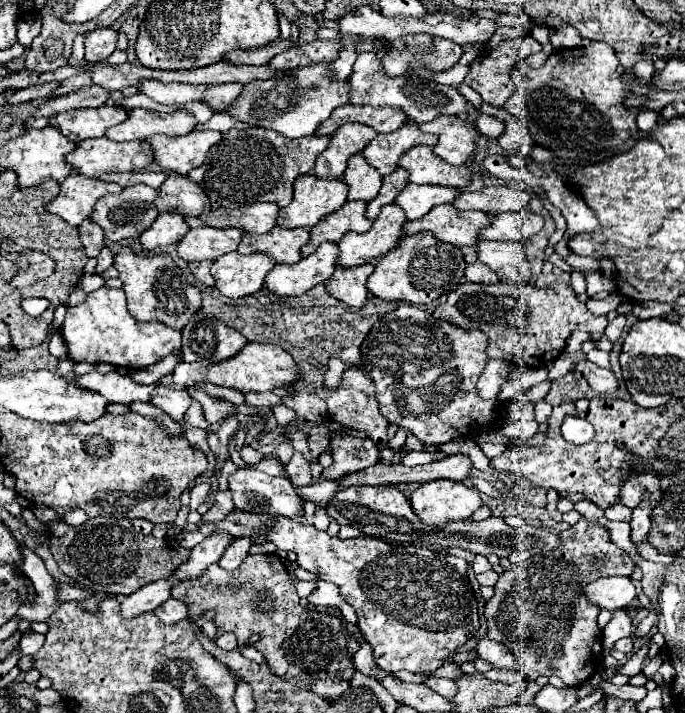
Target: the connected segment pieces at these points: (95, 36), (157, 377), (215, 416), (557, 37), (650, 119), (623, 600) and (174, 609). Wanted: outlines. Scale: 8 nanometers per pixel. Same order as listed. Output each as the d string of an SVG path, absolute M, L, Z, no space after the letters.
M96 28L92 30L86 40L86 62L104 62L116 50L116 30L112 28Z
M166 356L164 360L160 360L160 364L154 364L152 368L146 368L146 370L131 370L130 378L136 384L158 384L164 376L168 376L174 370L174 366L178 362L180 360L176 356Z
M190 388L190 396L202 404L204 416L206 416L206 420L210 424L220 422L224 416L234 416L236 414L236 406L234 404L222 402L222 400L216 400L216 398L210 398L210 396L206 396L206 392L202 392L198 388Z
M562 24L556 26L554 30L550 30L550 44L554 46L554 50L564 50L564 48L578 48L582 46L582 36L578 36L578 30L572 28L570 24Z
M642 110L642 112L638 114L636 122L638 122L638 128L640 128L642 132L650 132L652 128L656 128L656 126L660 124L660 114L654 112L654 110Z
M610 576L610 578L600 578L586 588L588 598L594 604L600 604L606 610L618 610L618 608L628 608L630 602L636 598L634 584L626 576Z
M170 598L170 600L166 600L162 606L158 606L158 608L154 610L154 614L160 616L160 620L162 620L164 624L174 624L174 622L186 618L186 606L184 606L182 602Z

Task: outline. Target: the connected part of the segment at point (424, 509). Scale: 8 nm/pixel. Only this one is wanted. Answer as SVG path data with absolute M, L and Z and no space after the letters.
M438 478L420 484L412 496L410 504L414 512L426 524L444 524L450 520L464 520L482 506L478 490L448 478Z

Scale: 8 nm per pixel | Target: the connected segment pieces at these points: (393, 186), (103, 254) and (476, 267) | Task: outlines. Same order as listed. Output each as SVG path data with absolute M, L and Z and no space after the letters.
M400 166L394 172L390 172L388 176L384 176L384 182L382 182L382 188L380 188L378 196L368 202L368 218L376 220L376 216L380 214L380 208L384 204L394 202L394 198L400 194L400 190L406 184L408 184L408 170L404 170Z
M104 246L104 248L100 250L100 256L98 256L98 266L96 266L96 272L98 272L98 274L102 274L106 268L110 268L110 266L112 266L112 260L114 260L112 250L110 250L108 246Z
M474 262L466 266L466 280L468 282L484 282L484 284L498 284L500 278L496 272L492 272L486 264L482 262Z

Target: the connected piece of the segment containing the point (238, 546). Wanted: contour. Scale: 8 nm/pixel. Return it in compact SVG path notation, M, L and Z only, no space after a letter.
M240 536L240 538L232 540L230 546L226 548L226 552L222 554L218 564L224 570L236 570L242 564L242 560L248 556L250 546L252 546L252 538L248 538L248 536Z

